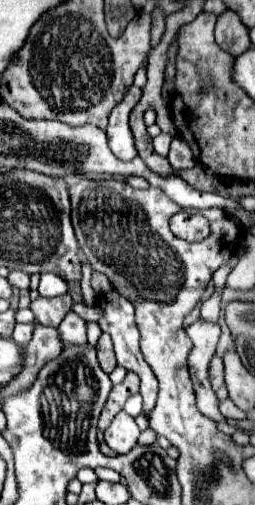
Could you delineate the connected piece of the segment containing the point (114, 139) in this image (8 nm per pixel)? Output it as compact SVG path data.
M132 87L132 91L128 91L128 95L124 97L124 103L120 103L120 105L116 105L116 109L112 109L110 121L106 127L108 145L110 145L112 153L122 161L132 161L136 157L136 149L132 143L132 131L128 127L128 115L130 115L136 99L140 99L140 95L142 95L142 89Z

